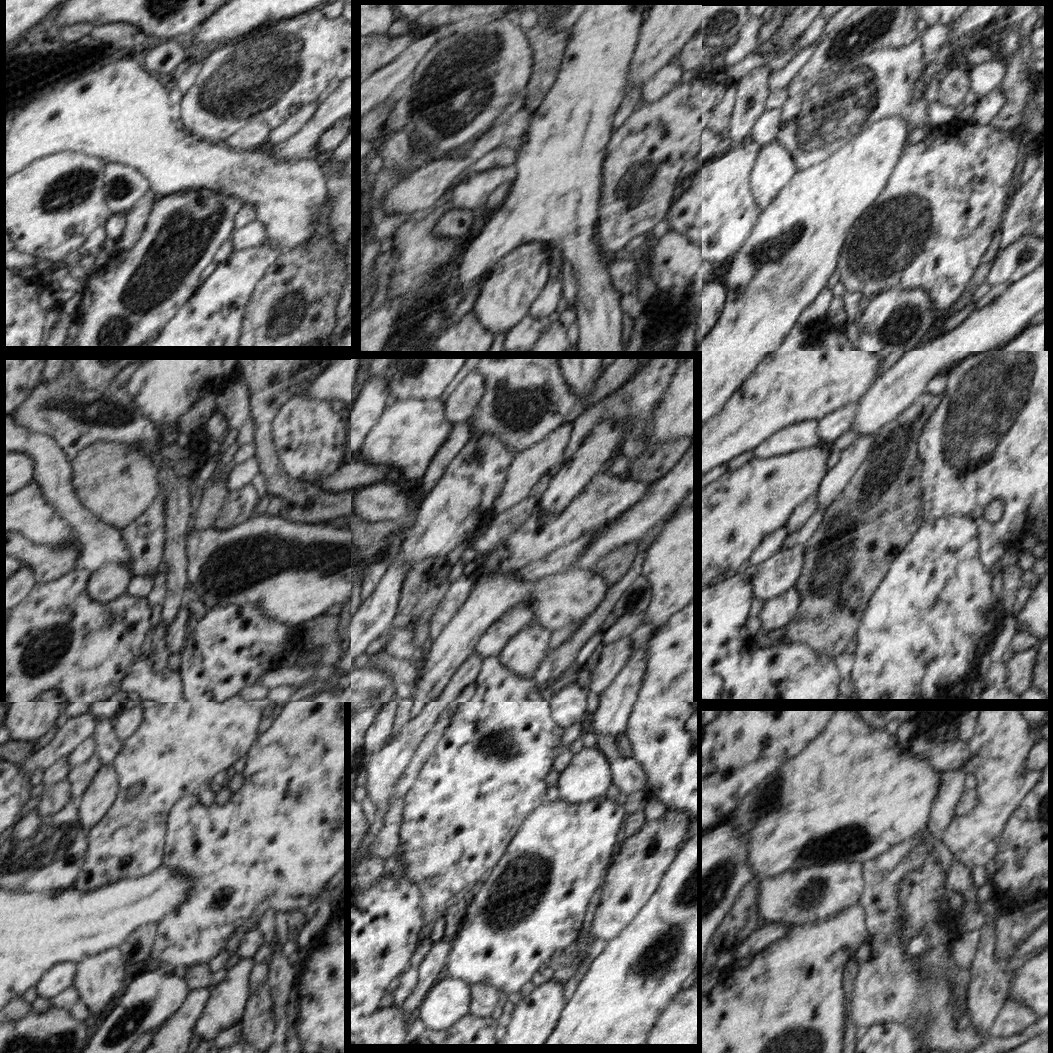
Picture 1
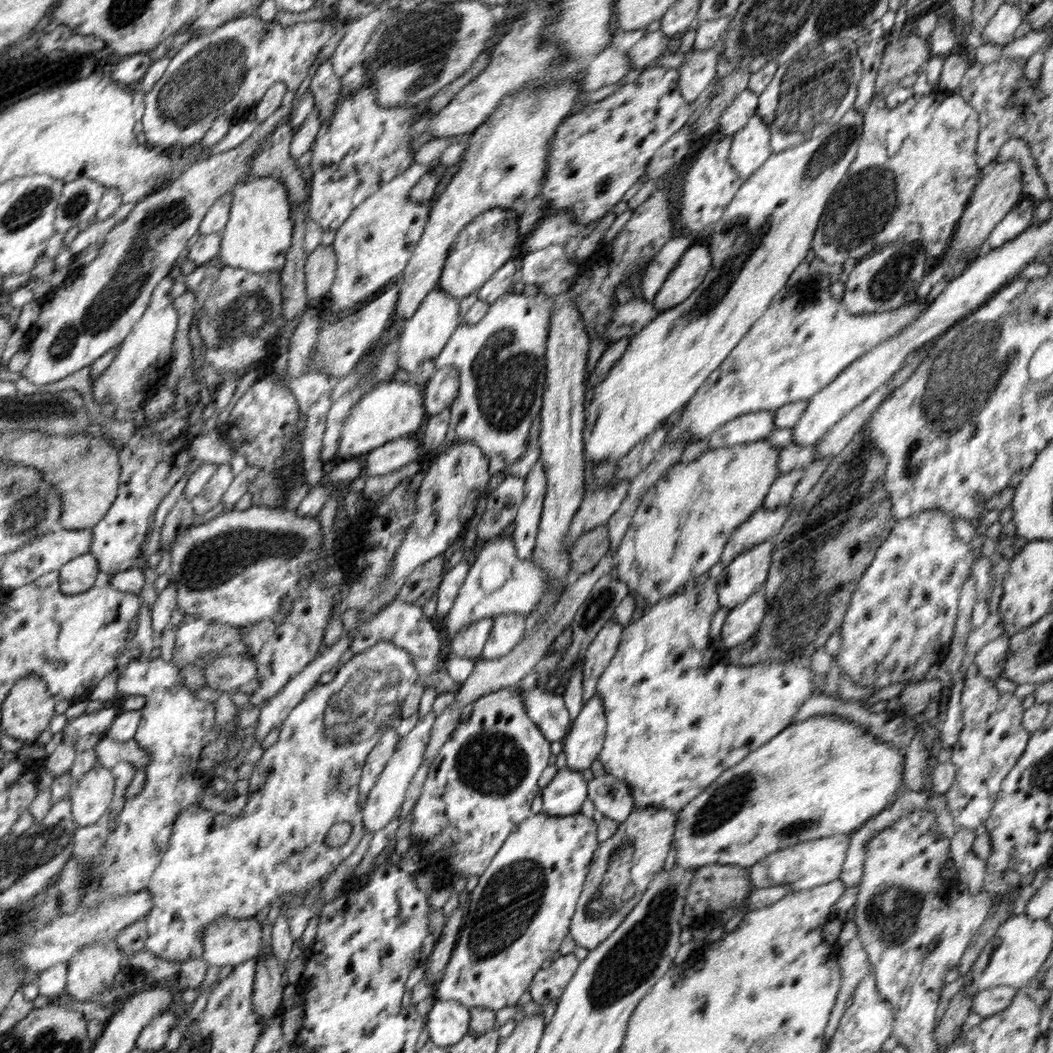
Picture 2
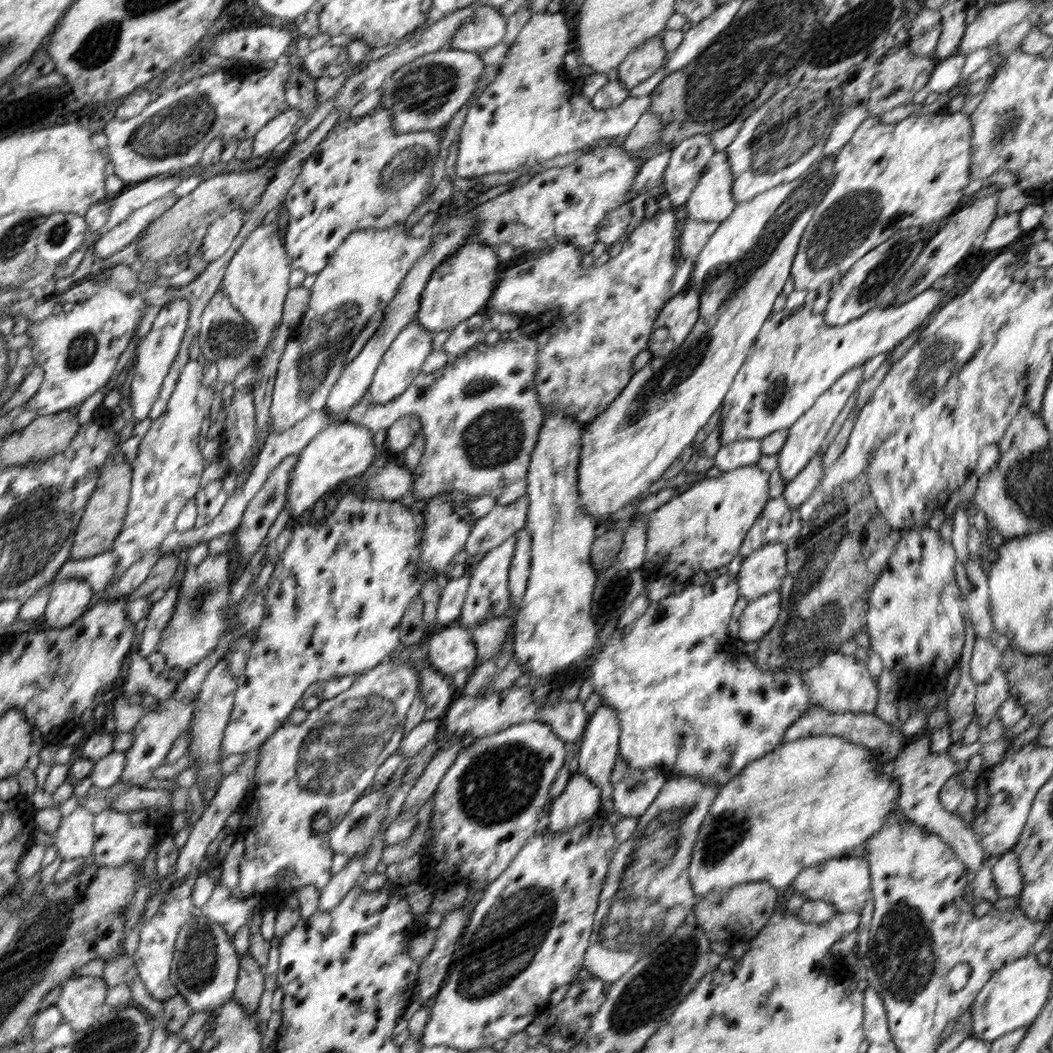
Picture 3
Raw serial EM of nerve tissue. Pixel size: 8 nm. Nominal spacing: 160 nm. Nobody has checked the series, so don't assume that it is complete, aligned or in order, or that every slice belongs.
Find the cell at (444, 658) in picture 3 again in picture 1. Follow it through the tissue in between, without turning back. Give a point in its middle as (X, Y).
(492, 643)

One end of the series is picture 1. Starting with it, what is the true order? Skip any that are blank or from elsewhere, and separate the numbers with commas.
1, 2, 3

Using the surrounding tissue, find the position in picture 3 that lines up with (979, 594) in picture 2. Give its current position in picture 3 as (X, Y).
(987, 607)

